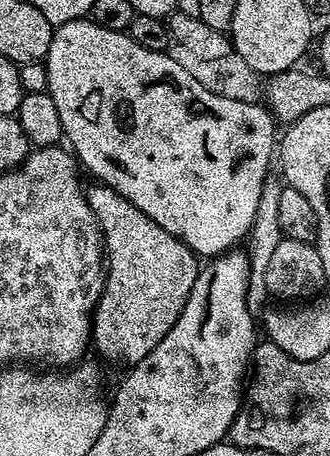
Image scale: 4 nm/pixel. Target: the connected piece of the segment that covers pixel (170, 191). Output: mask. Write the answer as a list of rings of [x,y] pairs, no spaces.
[[[91,17],[75,18],[66,24],[55,27],[50,40],[50,48],[46,59],[48,68],[47,93],[54,100],[54,108],[58,110],[61,120],[61,132],[70,147],[77,163],[93,174],[97,183],[114,188],[118,196],[130,200],[138,212],[146,212],[158,228],[166,228],[170,236],[182,240],[201,259],[211,260],[218,254],[227,254],[229,250],[239,247],[247,239],[249,230],[255,222],[255,213],[258,209],[259,196],[262,195],[262,186],[270,176],[268,165],[273,165],[274,151],[278,146],[278,123],[272,117],[271,109],[267,105],[259,106],[256,102],[243,102],[243,97],[215,95],[214,92],[202,88],[189,70],[182,68],[177,61],[170,60],[163,50],[142,48],[122,30],[102,28],[102,24],[93,22]]]

